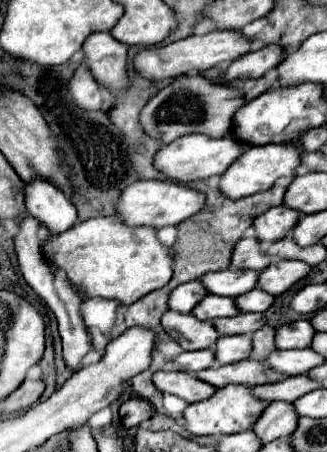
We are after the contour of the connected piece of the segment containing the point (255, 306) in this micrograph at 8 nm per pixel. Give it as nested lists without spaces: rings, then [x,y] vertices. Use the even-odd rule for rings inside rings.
[[[254,288],[236,298],[240,312],[266,312],[274,304],[274,300],[276,300],[276,296],[260,290],[260,288]]]

